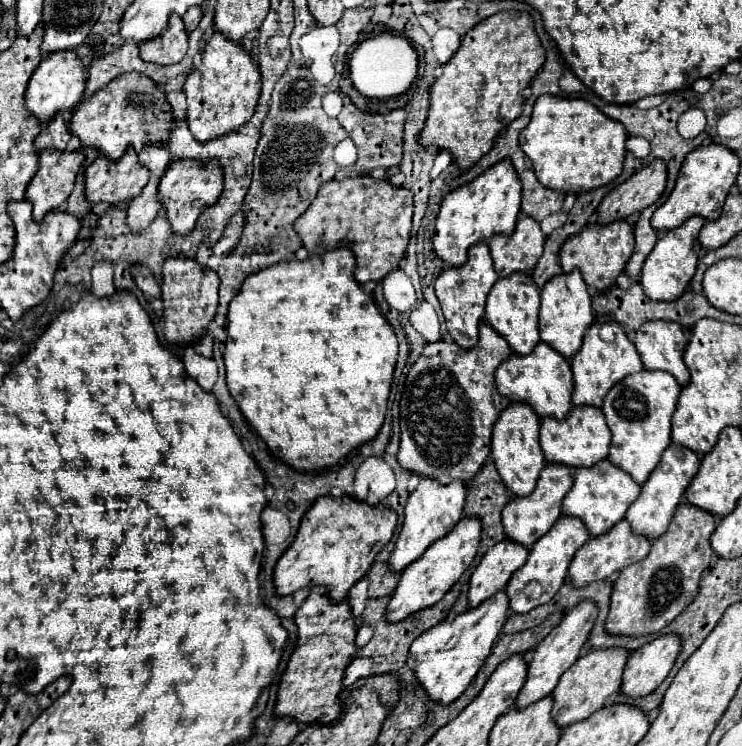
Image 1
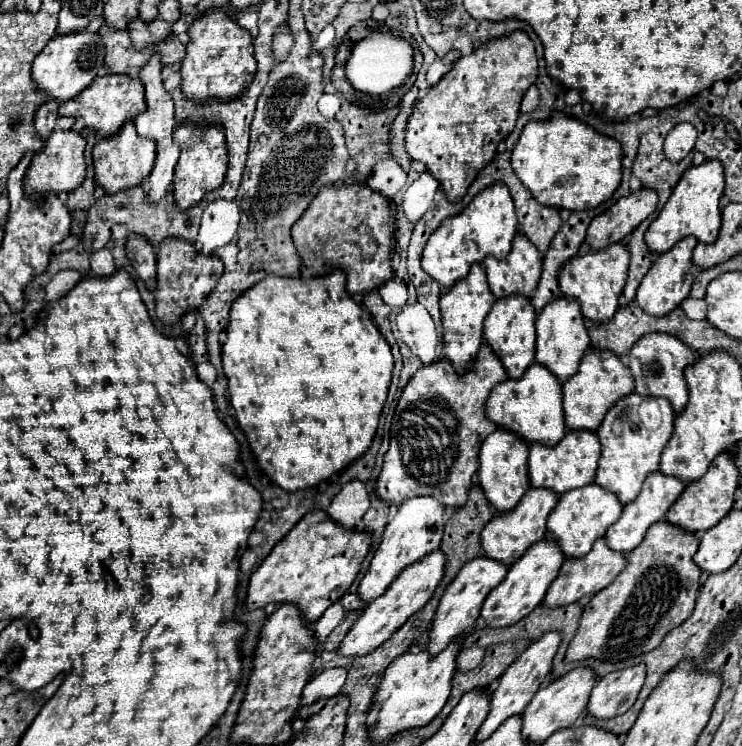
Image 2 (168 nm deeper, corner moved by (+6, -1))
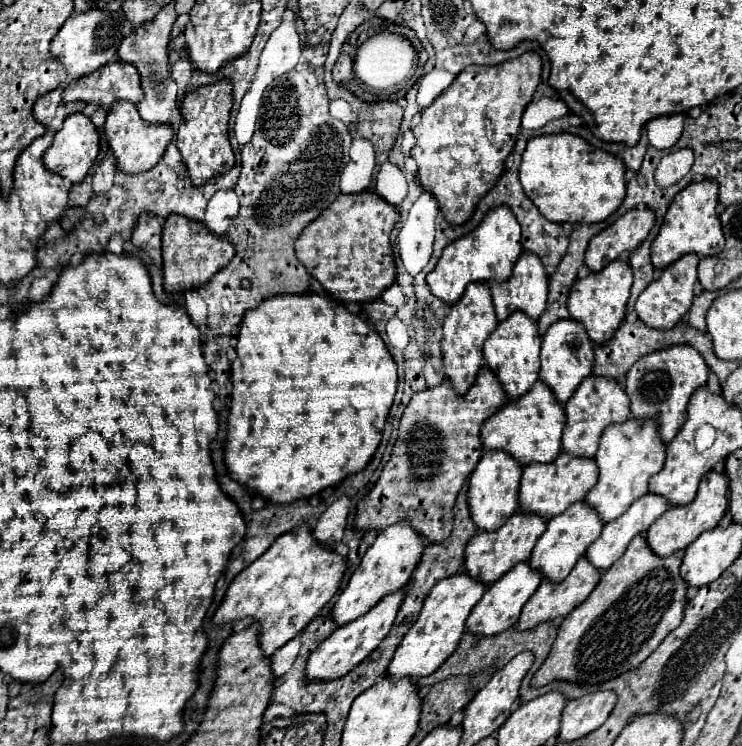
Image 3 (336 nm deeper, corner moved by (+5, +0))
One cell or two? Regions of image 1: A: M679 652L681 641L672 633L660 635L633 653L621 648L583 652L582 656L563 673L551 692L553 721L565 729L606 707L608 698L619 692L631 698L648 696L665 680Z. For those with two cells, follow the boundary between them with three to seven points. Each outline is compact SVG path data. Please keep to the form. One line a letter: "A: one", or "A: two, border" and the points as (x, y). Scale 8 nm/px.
A: two, border (630, 653), (622, 669), (620, 691)

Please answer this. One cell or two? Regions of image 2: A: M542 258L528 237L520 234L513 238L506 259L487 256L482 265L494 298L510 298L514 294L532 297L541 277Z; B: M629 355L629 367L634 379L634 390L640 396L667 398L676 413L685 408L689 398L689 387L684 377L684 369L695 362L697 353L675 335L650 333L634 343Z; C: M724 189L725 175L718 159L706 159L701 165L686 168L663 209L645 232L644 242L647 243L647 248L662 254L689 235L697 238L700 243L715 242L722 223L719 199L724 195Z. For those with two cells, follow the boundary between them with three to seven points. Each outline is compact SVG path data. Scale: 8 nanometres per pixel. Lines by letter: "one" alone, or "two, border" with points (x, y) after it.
A: one
B: one
C: one

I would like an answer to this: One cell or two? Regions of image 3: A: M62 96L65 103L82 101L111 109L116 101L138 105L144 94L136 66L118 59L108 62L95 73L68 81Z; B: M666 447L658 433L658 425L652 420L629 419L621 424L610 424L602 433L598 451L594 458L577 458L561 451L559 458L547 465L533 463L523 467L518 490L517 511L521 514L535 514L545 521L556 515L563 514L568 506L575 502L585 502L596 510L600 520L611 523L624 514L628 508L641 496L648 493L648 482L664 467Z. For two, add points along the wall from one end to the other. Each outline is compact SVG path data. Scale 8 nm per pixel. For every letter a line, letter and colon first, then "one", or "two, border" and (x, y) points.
A: one
B: two, border (592, 459), (595, 461), (598, 474), (595, 483), (585, 494), (583, 500)

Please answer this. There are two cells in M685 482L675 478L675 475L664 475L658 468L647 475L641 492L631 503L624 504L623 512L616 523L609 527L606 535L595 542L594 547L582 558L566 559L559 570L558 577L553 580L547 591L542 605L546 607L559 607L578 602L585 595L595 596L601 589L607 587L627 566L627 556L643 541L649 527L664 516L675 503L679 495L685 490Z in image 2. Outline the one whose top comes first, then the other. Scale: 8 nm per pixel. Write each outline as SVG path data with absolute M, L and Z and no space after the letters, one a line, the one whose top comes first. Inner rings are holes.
M658 468L647 475L637 498L631 503L624 504L621 516L606 532L604 537L608 547L626 554L633 551L643 541L649 527L664 520L664 516L667 516L670 507L685 490L685 486L686 484L682 479L675 478L675 475L664 475Z
M604 536L599 538L587 555L583 555L582 558L565 560L559 570L558 577L551 583L542 605L555 608L578 602L585 595L595 596L601 589L612 583L615 577L619 575L619 572L627 566L627 556L628 554L626 553L609 548Z

